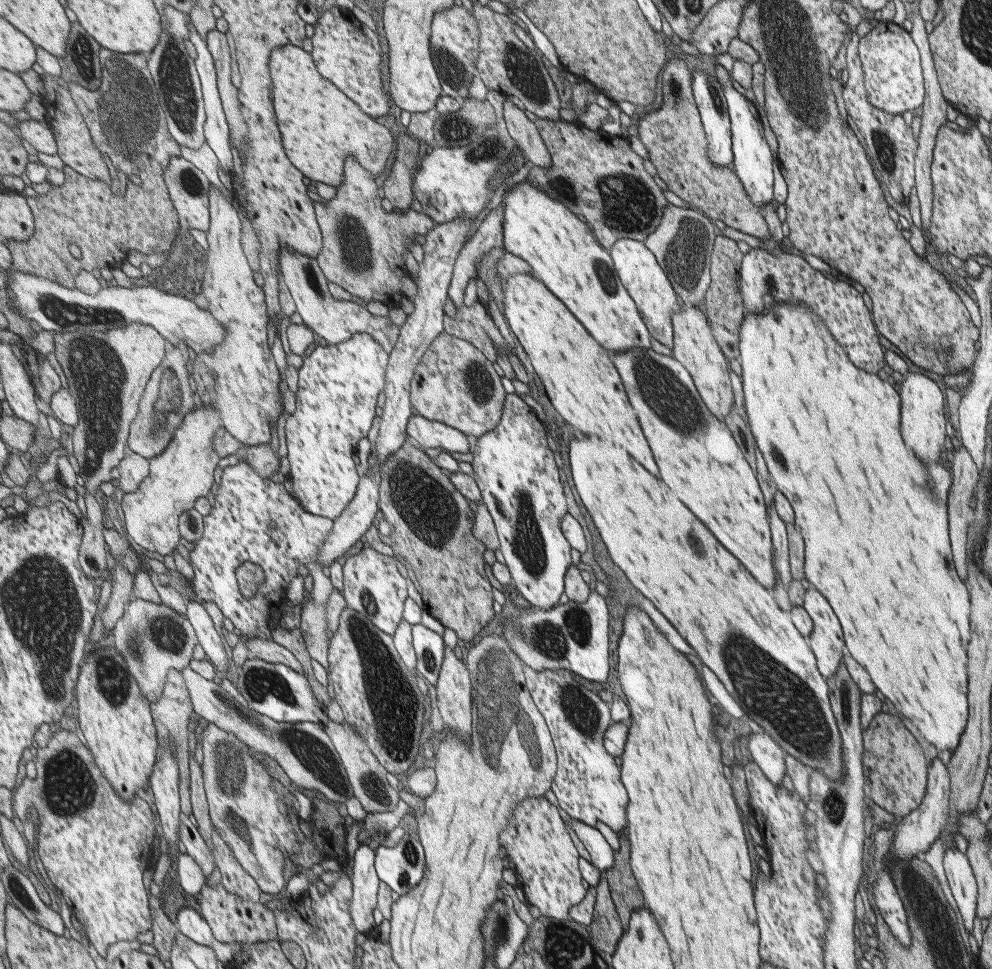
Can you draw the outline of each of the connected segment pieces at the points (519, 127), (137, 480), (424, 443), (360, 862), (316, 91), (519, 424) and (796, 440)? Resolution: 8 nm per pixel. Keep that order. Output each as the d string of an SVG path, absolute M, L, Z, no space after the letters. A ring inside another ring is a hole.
M505 100L503 106L510 135L517 141L526 160L535 164L536 168L549 169L554 162L539 128L527 118L527 114L519 106L513 104L513 100Z
M125 448L125 459L117 467L119 487L125 493L139 490L141 483L150 475L150 460Z
M415 414L408 424L408 434L424 449L443 448L447 453L469 453L471 442L468 434L447 423L432 421Z
M360 845L353 860L352 881L354 897L350 905L353 924L362 935L373 934L376 931L375 908L379 902L379 886L381 879L375 868L376 845Z
M291 44L277 47L269 54L268 68L271 82L273 82L273 108L277 110L277 116L279 116L281 140L283 140L283 148L287 150L287 158L291 160L291 164L297 170L307 174L307 178L335 188L343 182L343 168L345 168L345 160L349 156L359 158L359 162L367 171L379 176L387 168L393 150L397 149L397 138L393 138L389 128L385 128L383 124L379 124L371 116L367 116L333 82L323 78L313 60L314 55L311 52L305 52L302 47Z
M515 392L509 393L500 425L478 437L477 445L471 454L473 460L468 469L475 474L482 490L481 502L488 506L496 522L501 541L499 550L513 575L513 588L519 590L535 607L551 610L565 593L566 574L573 562L572 546L562 529L562 520L569 514L566 491L561 484L561 470L555 462L555 452L549 448L547 442L547 430L543 422L535 416L533 408L521 396Z
M773 302L765 314L746 314L738 330L738 353L737 360L741 366L740 381L745 396L743 406L747 412L751 434L755 438L759 452L763 454L771 480L775 482L779 492L789 500L795 512L795 528L801 528L799 534L805 544L804 583L815 586L815 590L821 592L823 598L827 598L829 606L835 606L835 614L839 614L839 622L843 626L842 632L847 634L847 638L843 638L847 642L847 650L855 658L855 662L859 662L867 670L875 688L895 706L897 712L901 712L905 718L913 722L929 744L938 751L953 751L961 742L959 738L969 718L967 685L970 674L967 676L967 660L971 662L971 654L967 658L967 646L971 646L971 634L975 634L975 628L971 628L973 620L968 582L959 578L958 570L955 570L954 551L951 550L949 542L950 522L947 520L945 498L947 490L950 489L951 477L947 463L939 458L936 462L930 462L929 466L923 466L909 450L905 450L905 442L901 438L902 398L899 396L899 385L891 386L879 376L870 376L861 367L856 367L827 331L822 319L807 306L801 306L801 303ZM925 662L935 662L935 666L939 666L941 670L939 676L935 674L933 684L927 684L927 676L921 674Z

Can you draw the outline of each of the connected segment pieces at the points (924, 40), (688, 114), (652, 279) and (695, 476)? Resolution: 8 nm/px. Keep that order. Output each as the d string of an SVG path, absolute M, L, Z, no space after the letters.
M909 12L909 18L911 17L911 31L908 32L915 46L918 48L920 56L920 65L923 75L924 82L924 99L921 106L918 108L916 113L921 122L919 126L919 135L916 138L917 148L914 152L915 166L915 192L917 192L917 198L931 198L931 180L929 180L929 166L932 161L932 150L934 147L934 140L936 137L936 132L939 127L946 122L947 114L947 104L948 102L944 99L942 95L940 84L938 83L938 76L936 70L934 69L934 62L932 61L932 56L930 53L930 48L928 45L928 34L925 33L925 28L923 27L924 20L918 15L918 13Z
M673 55L668 58L667 64L663 67L661 73L661 107L653 113L649 113L640 118L638 122L638 138L648 152L648 160L656 168L656 174L665 182L667 190L677 194L681 200L689 204L690 208L697 208L705 217L715 220L721 220L725 226L734 228L755 236L755 238L767 239L772 236L766 220L759 218L759 210L755 208L755 204L750 201L749 195L742 187L742 183L738 179L738 175L734 173L734 167L717 166L712 163L706 154L708 142L706 133L702 127L701 116L698 114L697 103L694 101L693 95L693 75L691 70L687 68L685 61L681 56Z
M619 239L607 251L610 254L616 275L619 277L627 294L635 302L635 308L639 310L641 320L647 326L649 334L657 342L671 350L671 347L673 347L671 312L679 311L679 307L683 307L683 300L675 294L665 270L659 266L657 258L653 256L653 253L642 241Z
M635 348L617 354L615 368L623 374L623 382L627 382L631 406L639 410L639 426L643 426L643 434L647 434L647 442L651 442L659 478L667 482L685 506L695 510L695 516L705 526L711 526L711 534L715 534L763 586L769 588L777 584L771 566L765 504L753 470L733 442L727 426L707 412L693 377L678 360L651 349Z

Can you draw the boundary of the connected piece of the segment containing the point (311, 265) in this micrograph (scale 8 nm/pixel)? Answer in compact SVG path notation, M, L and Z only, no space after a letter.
M291 247L283 248L280 266L284 282L289 288L296 304L296 311L303 323L327 344L335 345L353 338L355 334L366 333L371 334L371 338L375 338L375 342L379 342L388 353L393 352L399 341L400 328L394 326L387 316L373 316L367 308L355 302L333 298L327 288L327 278L319 268L315 257L304 255Z

